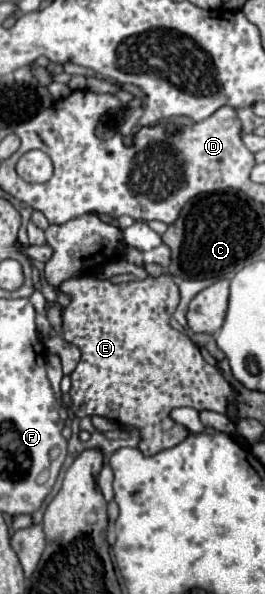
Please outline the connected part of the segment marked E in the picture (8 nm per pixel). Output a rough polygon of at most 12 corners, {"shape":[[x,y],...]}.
{"shape":[[173,276],[65,280],[73,414],[187,438],[235,388],[169,326]]}

